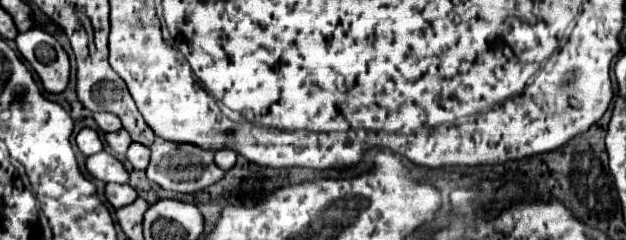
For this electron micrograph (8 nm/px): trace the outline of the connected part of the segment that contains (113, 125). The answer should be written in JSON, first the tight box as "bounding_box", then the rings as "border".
{"bounding_box":[93,112,123,132],"border":[[[99,112],[99,114],[93,114],[95,116],[95,122],[99,124],[99,128],[103,132],[117,132],[123,128],[121,120],[115,116],[115,114],[109,114],[109,112]]]}

